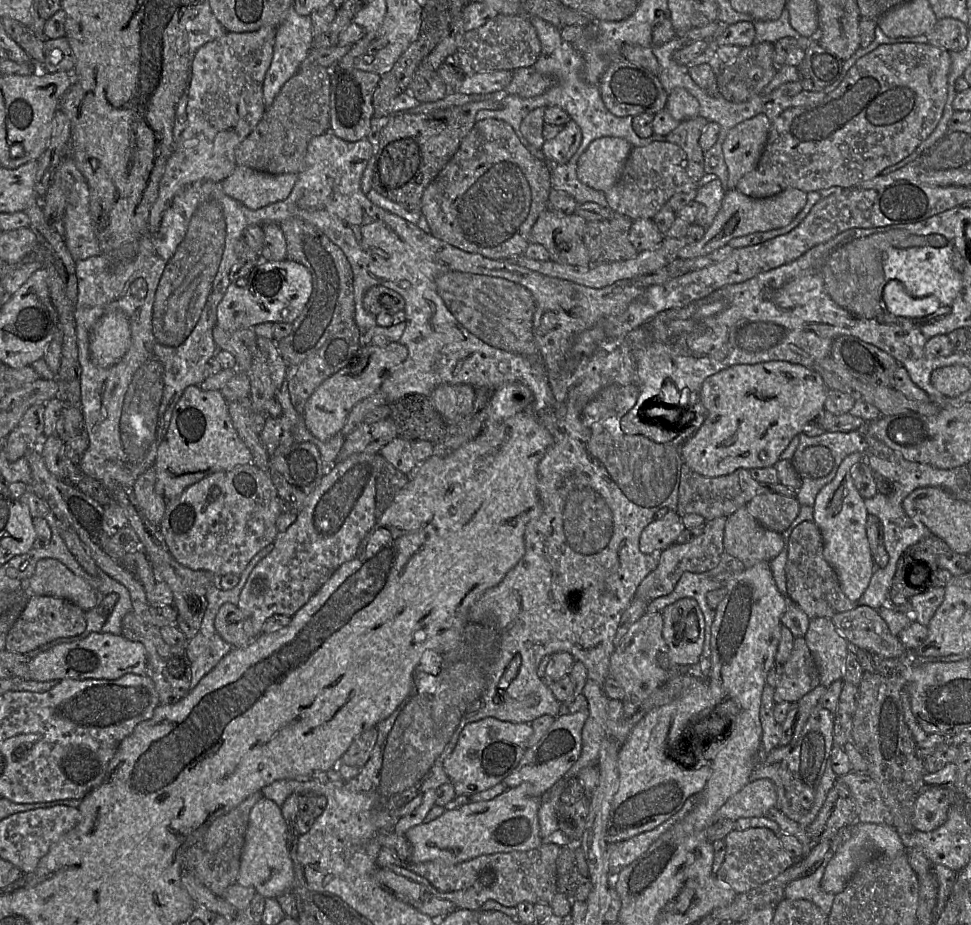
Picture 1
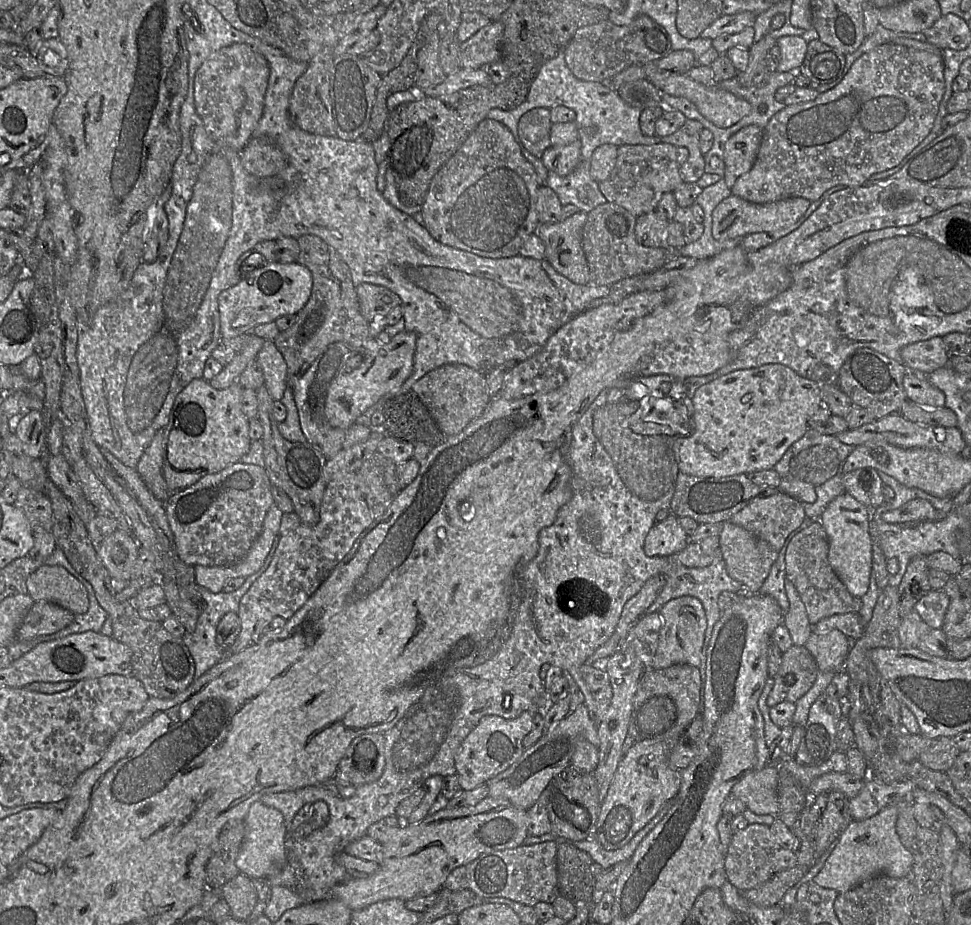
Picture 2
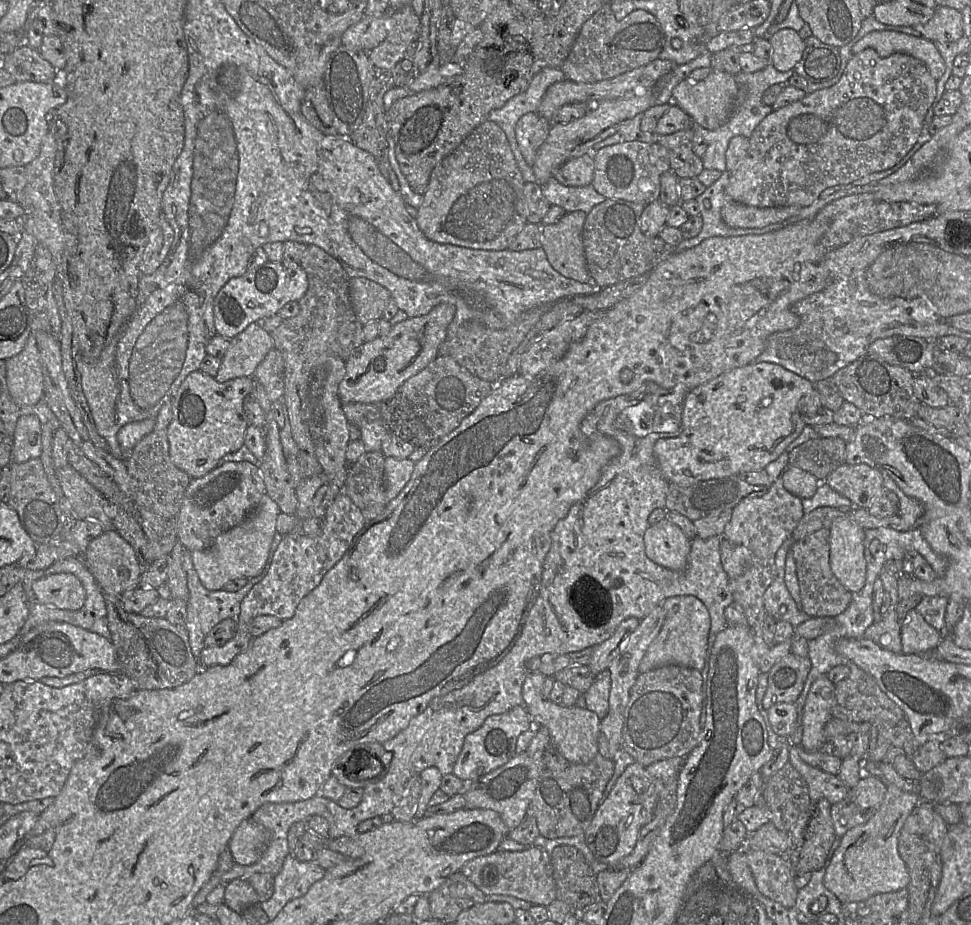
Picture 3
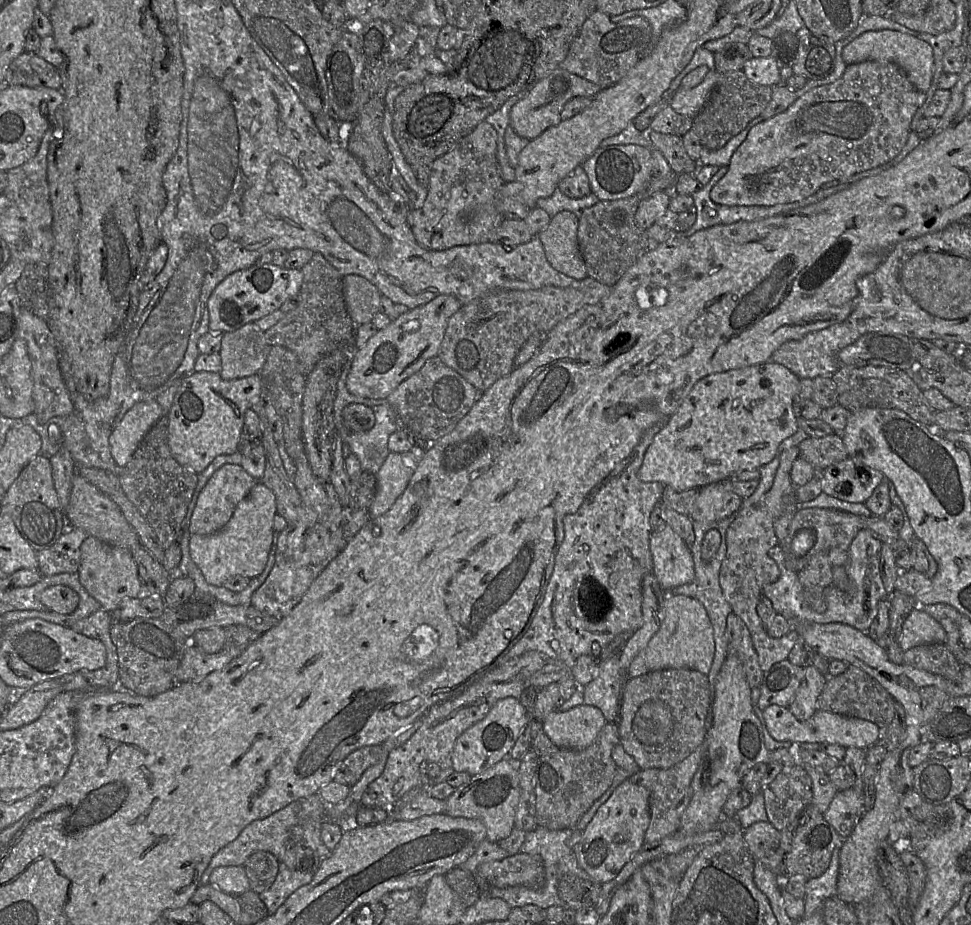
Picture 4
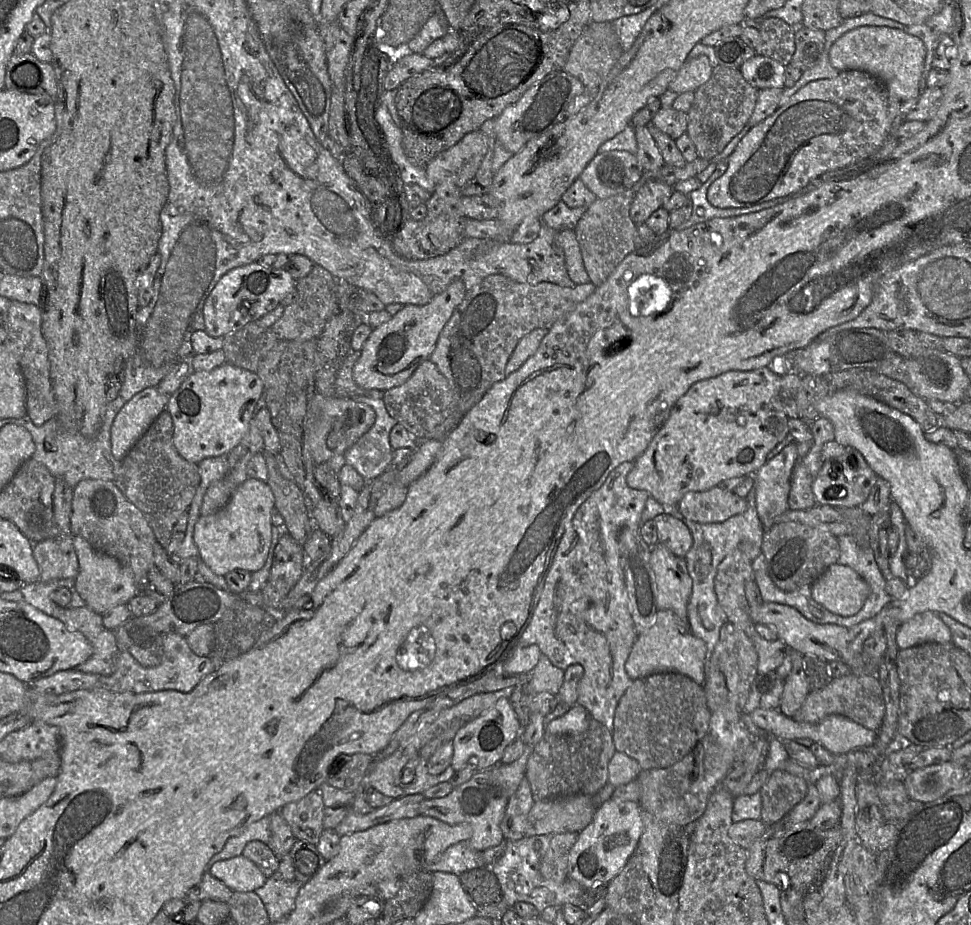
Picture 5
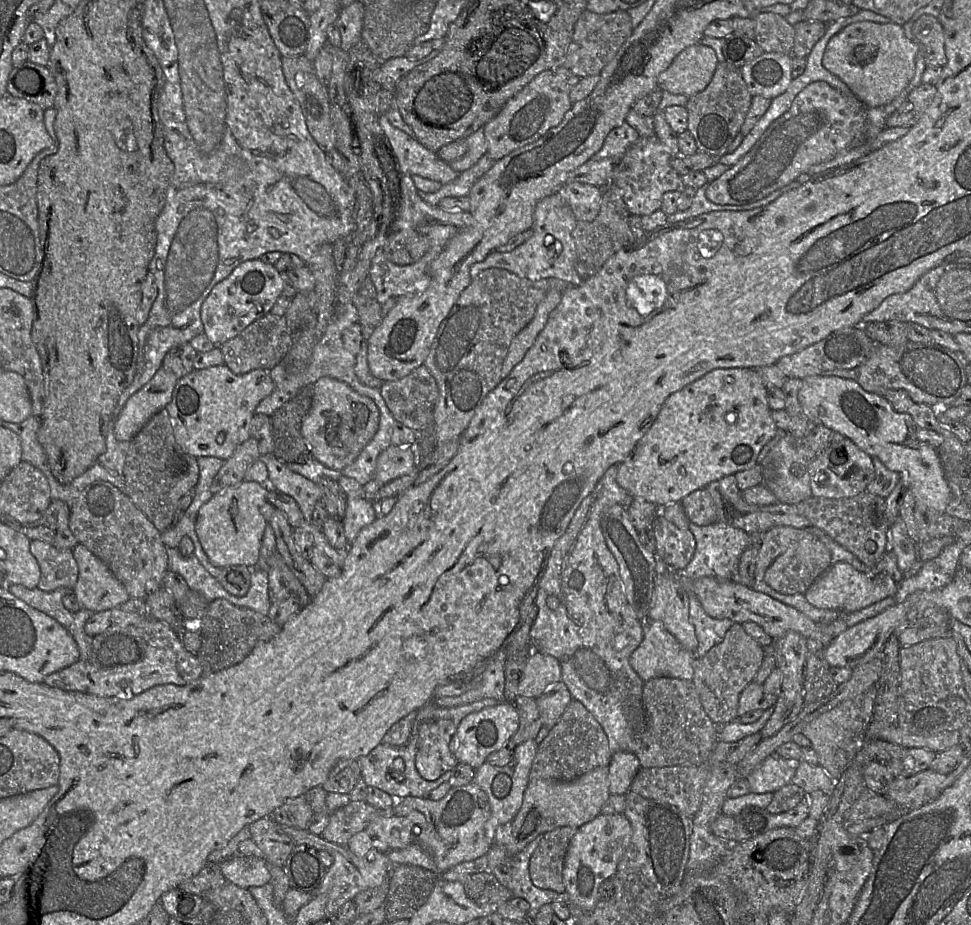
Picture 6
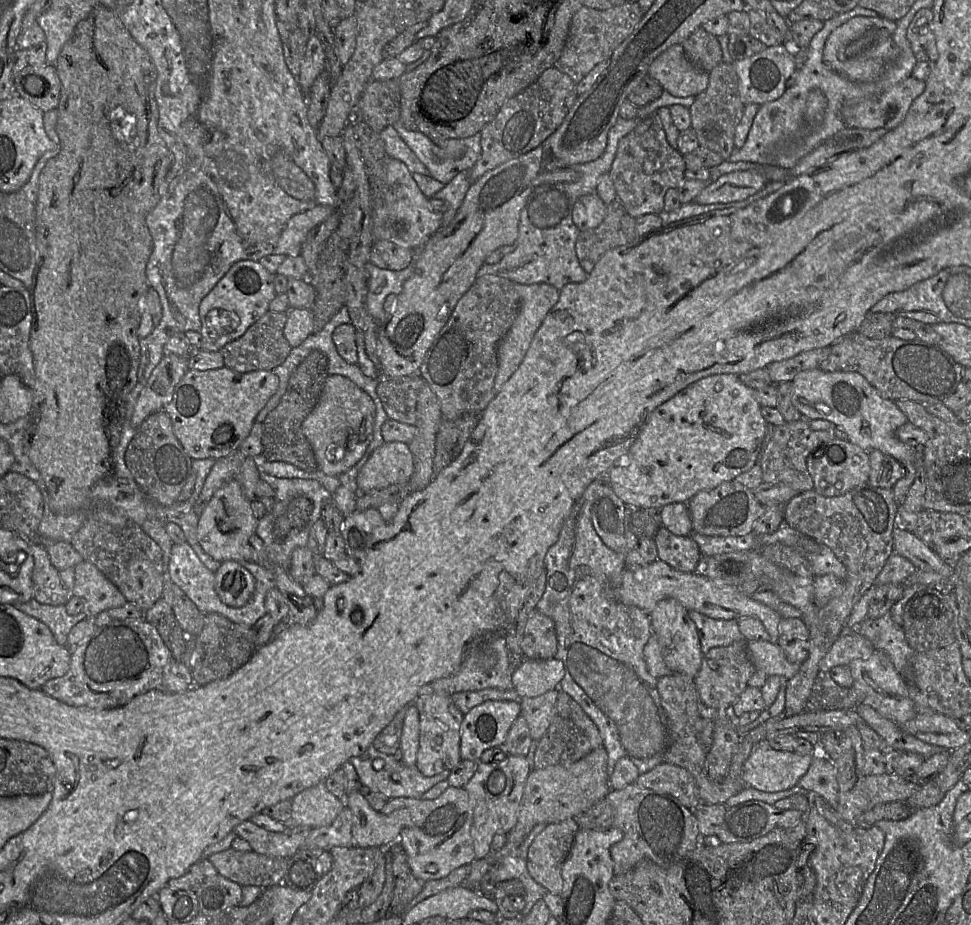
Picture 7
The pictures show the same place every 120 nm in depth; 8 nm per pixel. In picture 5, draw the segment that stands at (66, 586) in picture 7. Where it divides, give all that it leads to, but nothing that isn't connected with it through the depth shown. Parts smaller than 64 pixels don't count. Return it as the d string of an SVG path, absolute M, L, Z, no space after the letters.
M73 536L46 538L33 544L33 556L40 570L40 581L46 583L76 578L79 562Z

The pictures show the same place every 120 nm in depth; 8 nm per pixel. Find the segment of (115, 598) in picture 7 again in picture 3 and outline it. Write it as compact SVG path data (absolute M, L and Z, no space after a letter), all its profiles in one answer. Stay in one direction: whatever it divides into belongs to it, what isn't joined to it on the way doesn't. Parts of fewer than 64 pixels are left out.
M105 530L93 539L81 559L102 593L121 596L140 585L143 568L133 548L115 530Z

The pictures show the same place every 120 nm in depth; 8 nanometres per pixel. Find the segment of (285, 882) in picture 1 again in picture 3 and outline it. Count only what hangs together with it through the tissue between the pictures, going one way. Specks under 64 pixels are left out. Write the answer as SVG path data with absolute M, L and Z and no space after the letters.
M249 817L235 830L228 848L235 863L251 865L260 859L268 842L268 831Z

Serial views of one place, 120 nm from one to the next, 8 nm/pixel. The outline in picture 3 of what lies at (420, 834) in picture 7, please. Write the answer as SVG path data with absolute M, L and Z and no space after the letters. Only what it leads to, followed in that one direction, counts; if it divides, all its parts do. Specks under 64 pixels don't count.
M523 752L514 755L506 764L481 776L478 780L467 783L463 793L467 809L491 809L497 812L508 831L513 831L523 820L535 794L540 774L544 770L543 759L533 759Z

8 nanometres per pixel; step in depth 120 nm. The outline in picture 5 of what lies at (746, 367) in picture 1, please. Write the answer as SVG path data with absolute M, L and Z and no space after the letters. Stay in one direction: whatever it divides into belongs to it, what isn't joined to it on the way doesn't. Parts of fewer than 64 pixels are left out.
M763 367L753 371L731 370L719 376L694 383L689 390L678 399L670 412L668 420L653 437L645 452L634 461L635 465L626 478L628 486L633 489L647 491L651 497L666 507L675 507L688 492L707 491L727 479L754 475L767 461L768 453L789 435L789 417L783 409L780 389L781 375L779 374L779 370L777 368L774 370L773 367Z

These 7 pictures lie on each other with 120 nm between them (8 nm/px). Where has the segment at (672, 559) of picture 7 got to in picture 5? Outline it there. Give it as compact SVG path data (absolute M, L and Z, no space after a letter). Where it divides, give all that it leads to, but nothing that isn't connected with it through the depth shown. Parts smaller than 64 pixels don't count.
M664 512L653 520L657 527L659 543L675 555L685 558L693 546L693 536L684 518Z

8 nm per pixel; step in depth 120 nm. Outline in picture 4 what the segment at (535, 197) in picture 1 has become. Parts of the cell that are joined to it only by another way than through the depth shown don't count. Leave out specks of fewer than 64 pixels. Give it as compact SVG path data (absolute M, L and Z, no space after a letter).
M483 121L453 149L435 160L424 205L410 210L407 217L421 247L441 251L490 242L490 234L504 219L496 208L496 197L504 184L496 156L497 140L494 127Z

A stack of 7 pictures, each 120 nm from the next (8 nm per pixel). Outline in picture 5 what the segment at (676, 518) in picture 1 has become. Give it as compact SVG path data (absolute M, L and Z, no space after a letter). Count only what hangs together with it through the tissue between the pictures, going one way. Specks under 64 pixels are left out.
M658 543L651 546L650 564L657 585L658 610L671 610L683 622L688 620L688 602L693 580L688 572L686 560Z

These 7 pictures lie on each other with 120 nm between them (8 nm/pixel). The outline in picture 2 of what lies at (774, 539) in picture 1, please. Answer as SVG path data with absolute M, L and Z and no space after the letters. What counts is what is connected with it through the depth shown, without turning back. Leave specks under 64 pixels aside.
M730 520L723 523L723 529L719 535L719 543L728 575L742 584L744 592L757 593L760 591L771 566L778 558L779 552L764 540L759 539Z

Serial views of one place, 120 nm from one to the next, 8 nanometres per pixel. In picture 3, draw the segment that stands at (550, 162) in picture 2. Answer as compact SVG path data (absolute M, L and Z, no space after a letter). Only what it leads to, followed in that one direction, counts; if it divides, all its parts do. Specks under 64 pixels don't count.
M588 153L565 161L553 170L553 177L561 184L570 187L592 184L594 177L593 154Z

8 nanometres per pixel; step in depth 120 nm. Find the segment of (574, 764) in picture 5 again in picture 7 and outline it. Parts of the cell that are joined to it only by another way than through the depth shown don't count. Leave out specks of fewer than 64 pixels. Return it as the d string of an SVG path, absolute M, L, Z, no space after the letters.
M560 691L551 724L538 742L533 770L554 765L571 764L602 746L603 739L597 725L570 695Z

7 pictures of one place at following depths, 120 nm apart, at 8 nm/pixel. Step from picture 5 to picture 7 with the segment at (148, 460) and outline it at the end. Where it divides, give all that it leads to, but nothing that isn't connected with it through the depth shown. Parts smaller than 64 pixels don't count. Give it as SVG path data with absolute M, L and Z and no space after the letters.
M164 410L150 414L137 428L125 453L125 461L135 482L154 502L170 506L177 501L191 474L192 459L174 434L169 415Z

